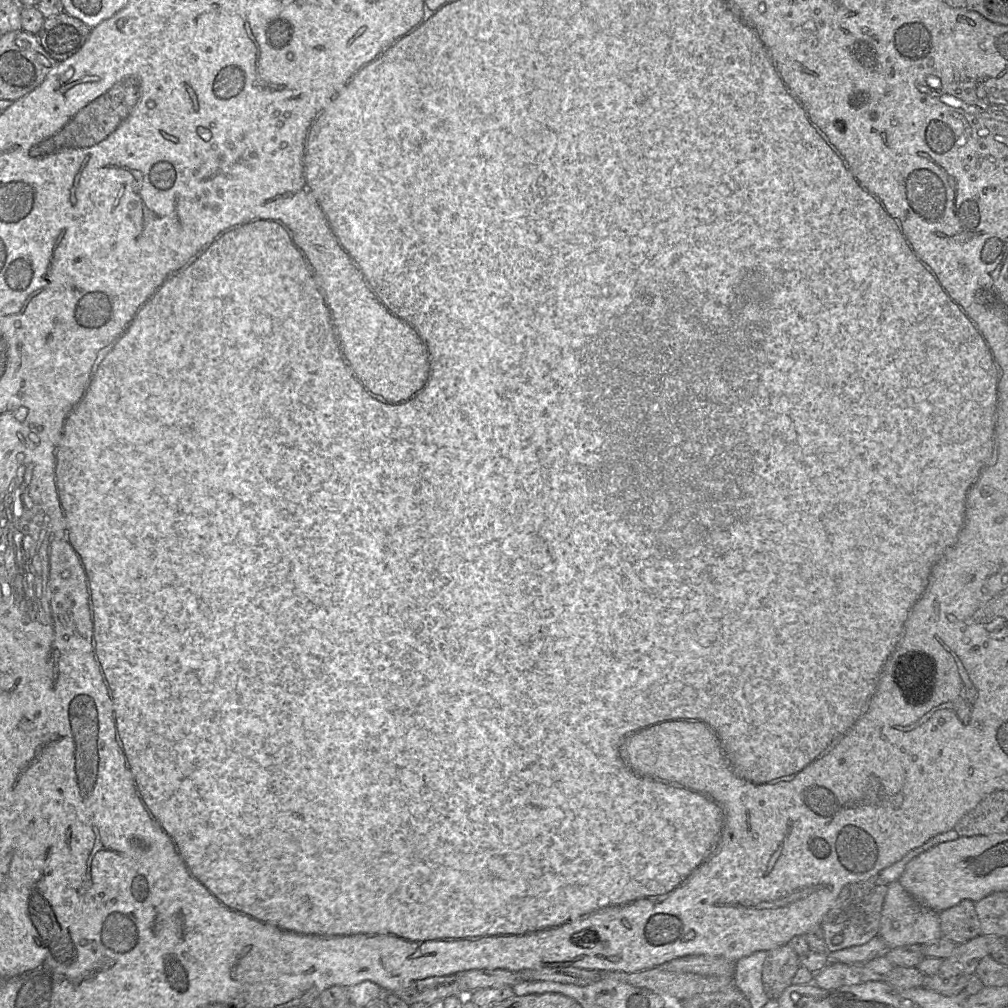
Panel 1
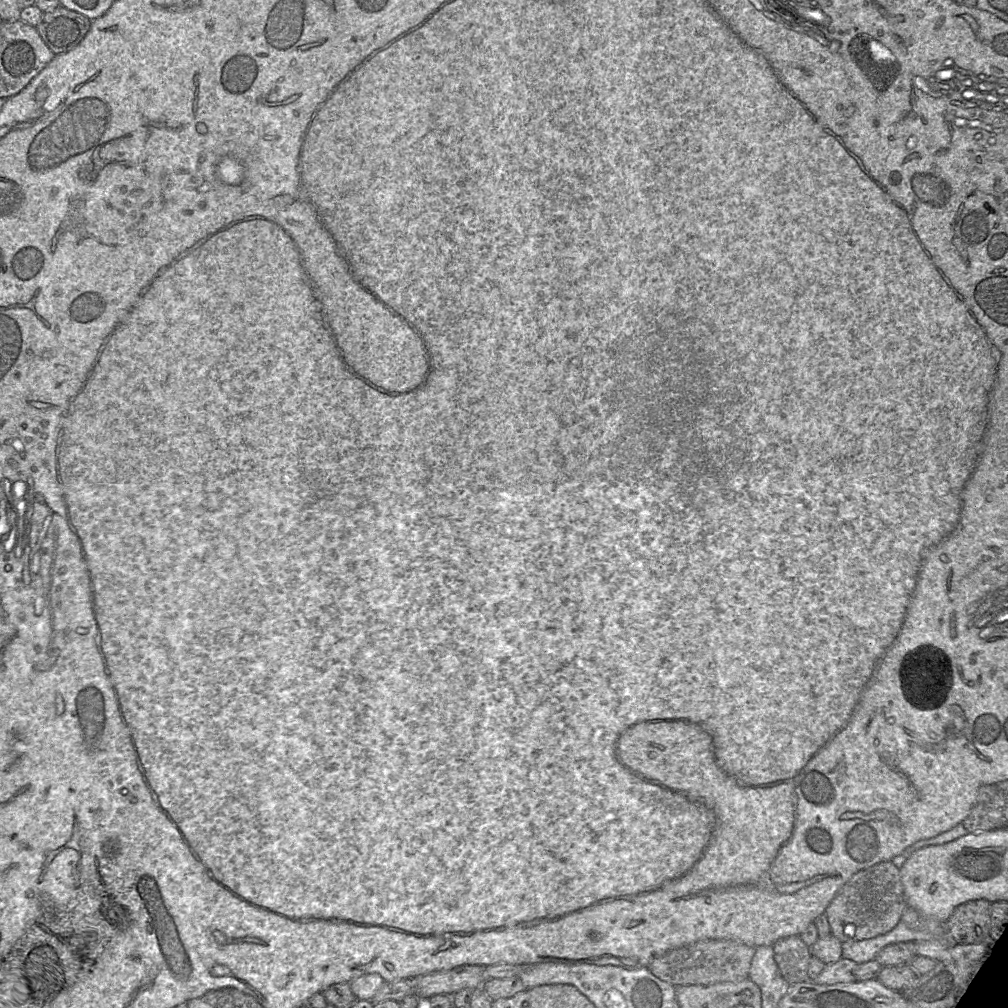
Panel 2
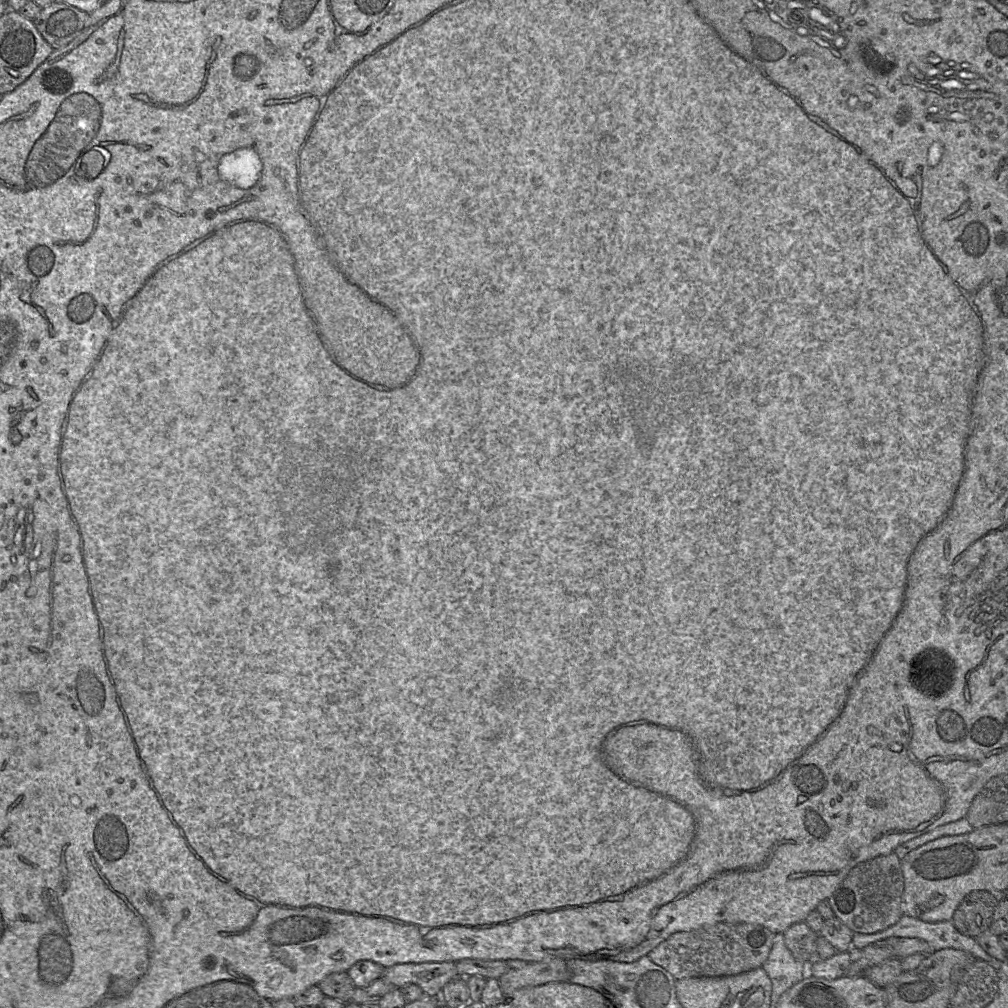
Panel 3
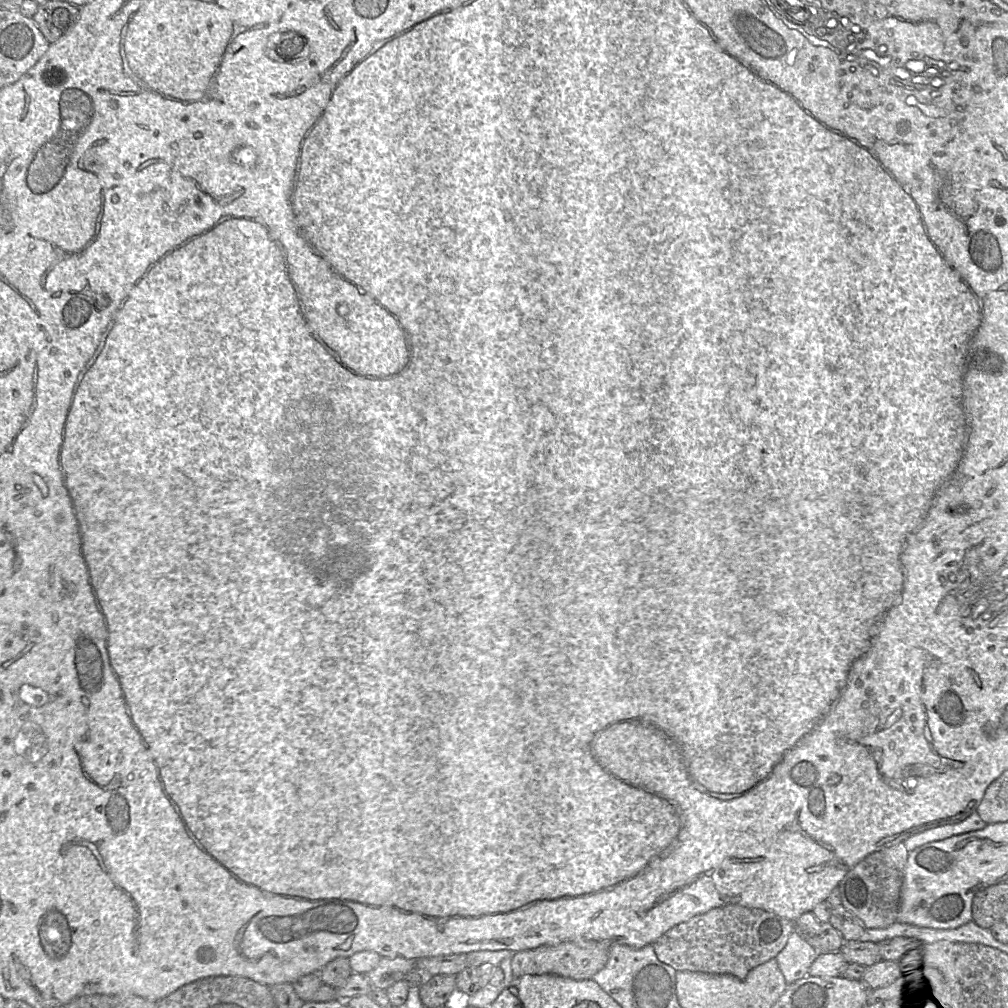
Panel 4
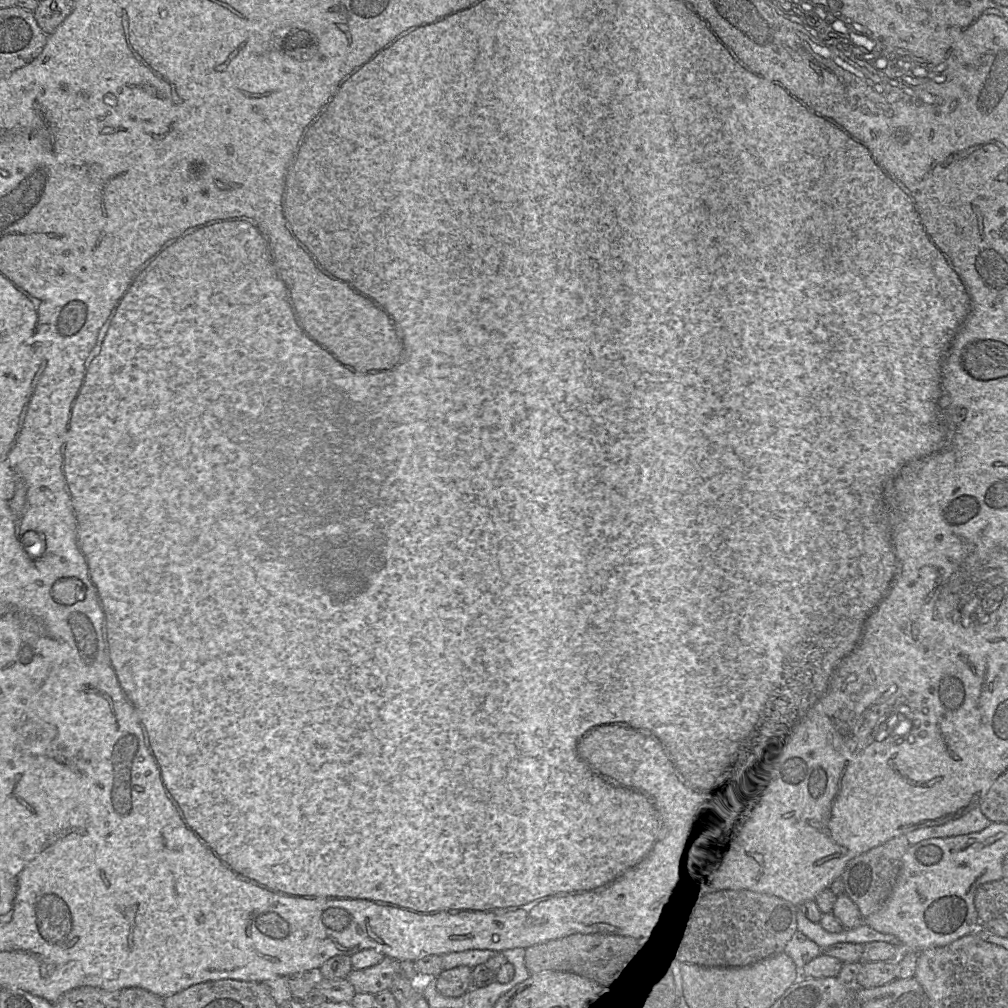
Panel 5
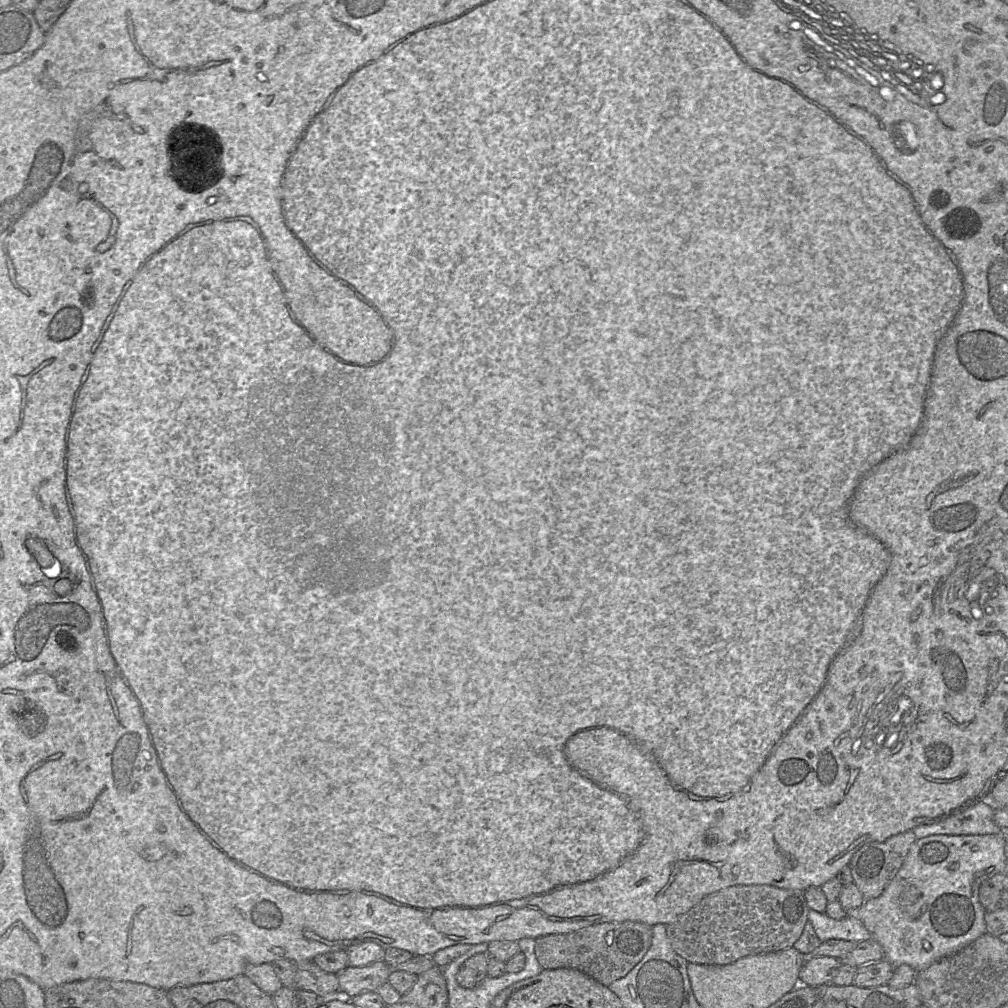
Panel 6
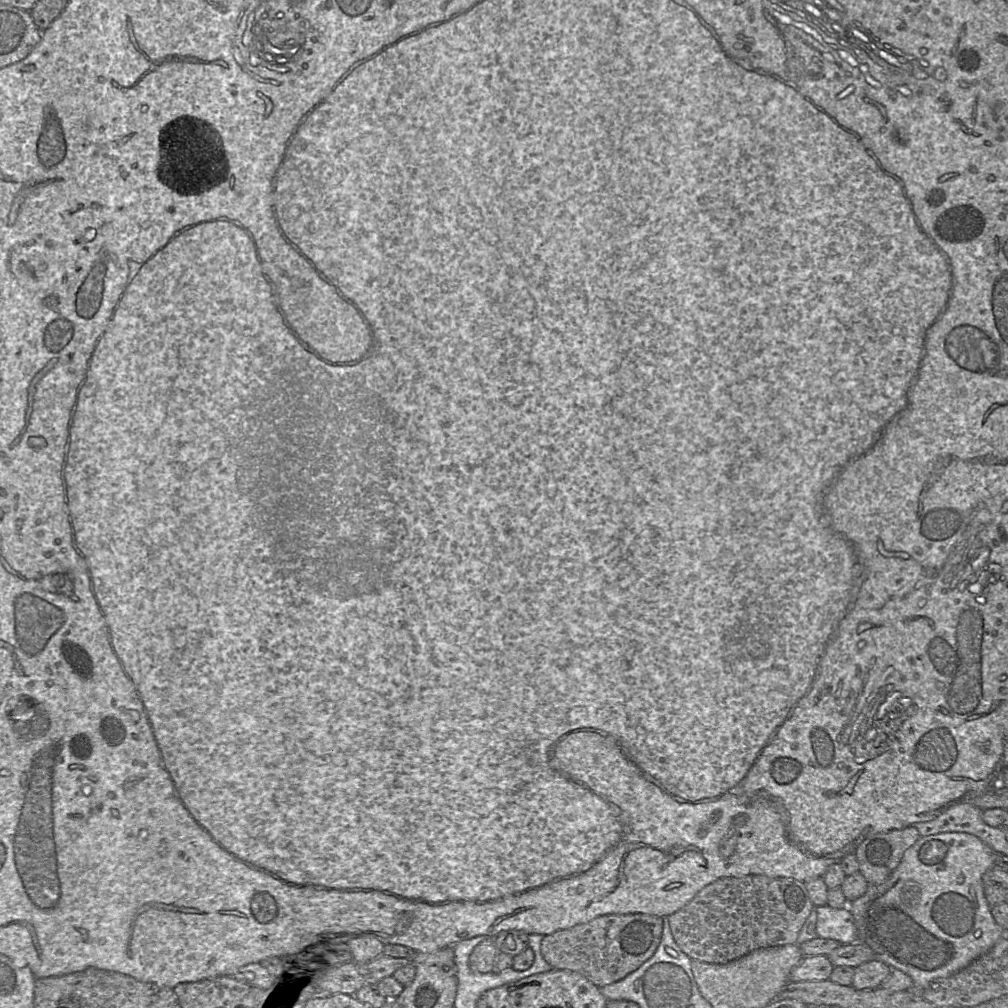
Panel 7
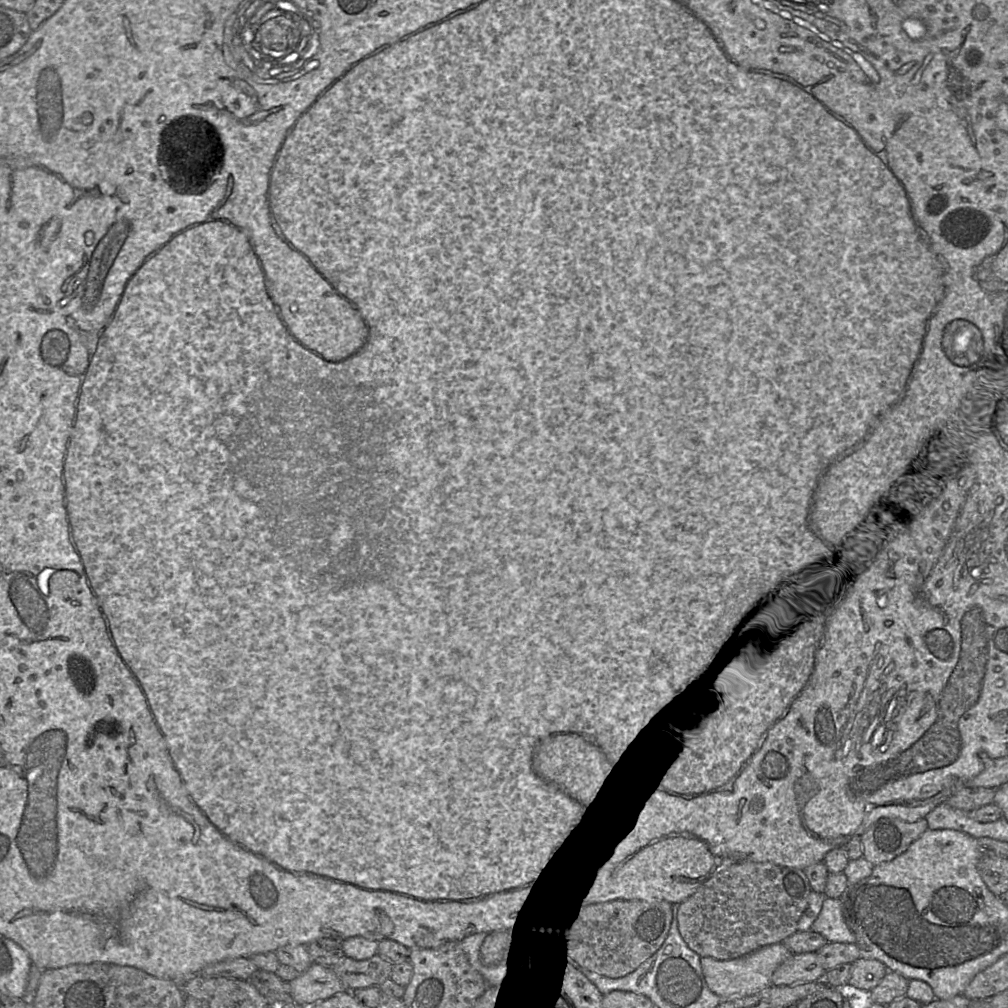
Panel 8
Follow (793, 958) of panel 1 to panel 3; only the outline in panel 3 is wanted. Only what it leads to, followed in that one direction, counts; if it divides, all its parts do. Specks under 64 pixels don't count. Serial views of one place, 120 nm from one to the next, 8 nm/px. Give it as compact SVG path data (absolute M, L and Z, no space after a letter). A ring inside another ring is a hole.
M799 922L784 932L784 942L796 960L808 963L814 961L818 935L805 922Z

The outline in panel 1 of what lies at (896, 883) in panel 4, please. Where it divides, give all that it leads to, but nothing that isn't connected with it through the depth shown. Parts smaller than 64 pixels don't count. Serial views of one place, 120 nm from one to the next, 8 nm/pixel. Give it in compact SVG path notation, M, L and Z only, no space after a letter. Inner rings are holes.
M878 875L848 884L841 890L834 905L821 920L828 952L865 944L878 935L887 890L888 884L881 882Z

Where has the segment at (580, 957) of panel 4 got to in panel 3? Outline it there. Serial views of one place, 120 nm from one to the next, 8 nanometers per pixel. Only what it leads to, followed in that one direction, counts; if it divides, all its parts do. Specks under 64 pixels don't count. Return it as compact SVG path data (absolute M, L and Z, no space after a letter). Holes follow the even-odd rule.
M551 958L541 962L528 962L521 968L508 969L497 979L501 991L506 994L549 982L569 982L569 978L566 960Z

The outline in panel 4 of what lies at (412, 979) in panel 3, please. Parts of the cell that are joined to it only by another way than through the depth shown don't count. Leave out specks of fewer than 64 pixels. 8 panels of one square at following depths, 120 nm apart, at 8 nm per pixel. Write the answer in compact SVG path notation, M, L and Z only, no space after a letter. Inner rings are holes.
M381 958L377 966L365 975L373 989L385 990L403 980L415 964L415 961L405 958Z

